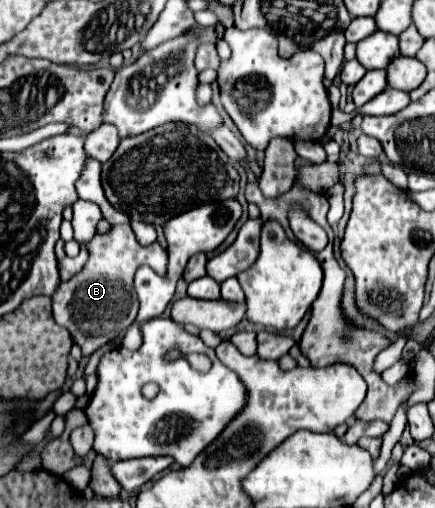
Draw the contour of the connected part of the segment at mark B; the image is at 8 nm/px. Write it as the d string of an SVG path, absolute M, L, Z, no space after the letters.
M114 225L110 227L108 233L100 235L96 233L88 243L88 261L82 267L80 273L76 273L70 281L58 285L58 289L52 295L52 313L58 325L62 325L64 329L70 331L72 341L82 349L82 355L92 355L96 349L112 343L120 333L126 331L132 325L132 277L136 273L138 267L142 265L150 265L156 273L164 273L166 263L168 263L168 253L160 247L160 243L152 243L148 247L142 247L130 225Z

